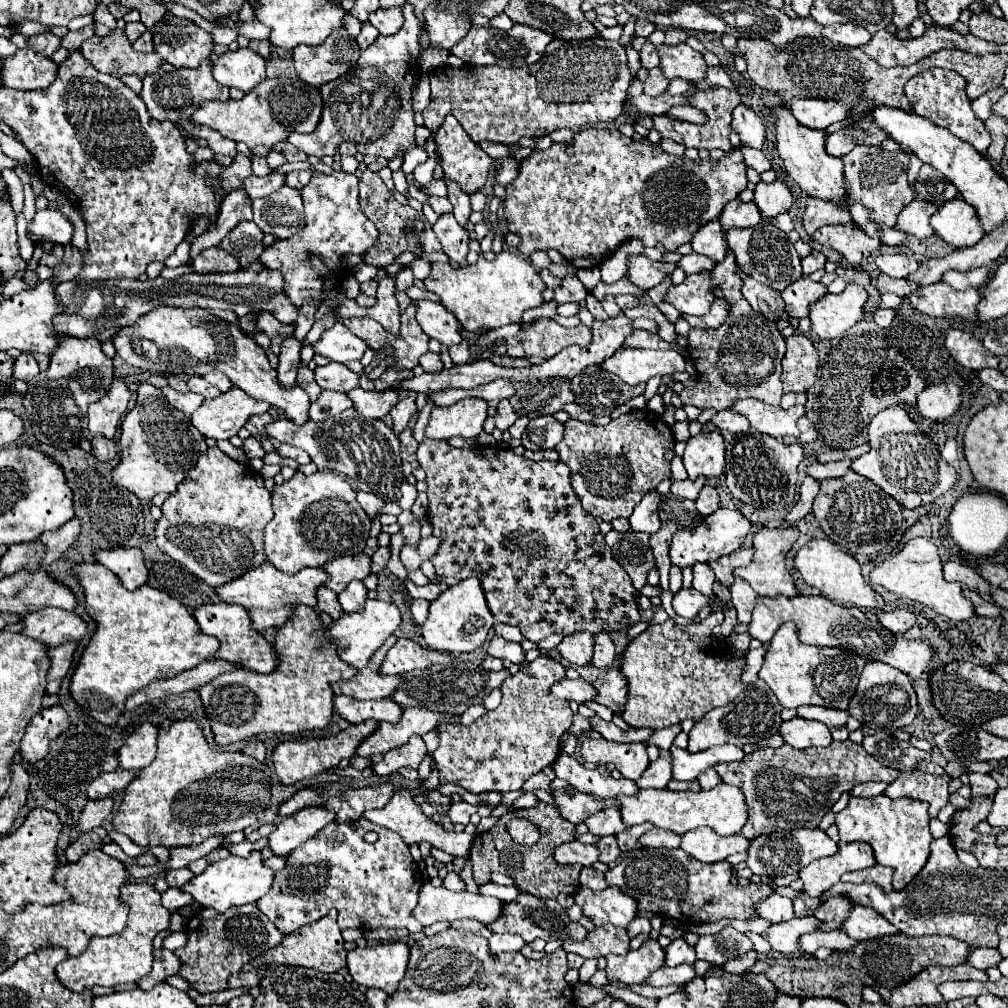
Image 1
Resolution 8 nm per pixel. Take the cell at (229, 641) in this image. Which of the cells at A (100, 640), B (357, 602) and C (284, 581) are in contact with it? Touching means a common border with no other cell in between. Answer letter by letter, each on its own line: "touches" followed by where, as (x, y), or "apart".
A: touches (206, 634)
B: apart
C: touches (244, 611)

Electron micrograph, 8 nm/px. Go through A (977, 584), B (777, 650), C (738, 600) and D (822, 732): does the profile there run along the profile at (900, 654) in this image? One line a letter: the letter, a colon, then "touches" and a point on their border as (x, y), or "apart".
A: apart
B: touches (815, 645)
C: touches (752, 610)
D: apart

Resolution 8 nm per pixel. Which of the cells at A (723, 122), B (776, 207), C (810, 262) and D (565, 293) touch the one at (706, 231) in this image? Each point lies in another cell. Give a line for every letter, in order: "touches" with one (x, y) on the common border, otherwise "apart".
A: apart
B: apart
C: apart
D: apart

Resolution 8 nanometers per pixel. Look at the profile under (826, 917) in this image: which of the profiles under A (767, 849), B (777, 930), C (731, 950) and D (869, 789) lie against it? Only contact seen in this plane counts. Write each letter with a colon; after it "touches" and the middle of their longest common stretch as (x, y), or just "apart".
A: apart
B: touches (816, 920)
C: apart
D: apart

